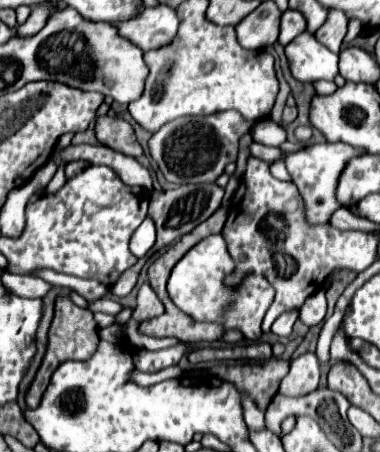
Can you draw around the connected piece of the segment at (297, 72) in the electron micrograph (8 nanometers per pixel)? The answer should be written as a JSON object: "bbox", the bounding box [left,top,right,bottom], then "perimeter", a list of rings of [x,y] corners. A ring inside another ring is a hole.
{"bbox":[285,36,338,84],"perimeter":[[[298,36],[292,44],[285,46],[290,72],[296,80],[314,84],[316,80],[332,80],[338,72],[338,54],[330,52],[314,36]]]}

